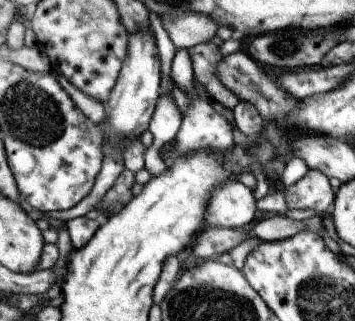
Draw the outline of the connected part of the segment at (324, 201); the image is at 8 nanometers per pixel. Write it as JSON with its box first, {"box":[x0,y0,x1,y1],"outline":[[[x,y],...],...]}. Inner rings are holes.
{"box":[283,170,334,215],"outline":[[[309,170],[284,189],[283,197],[287,209],[310,208],[316,215],[322,215],[333,203],[334,194],[328,184],[327,176],[320,171]]]}

